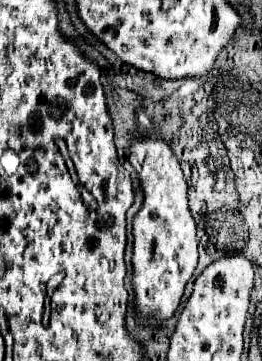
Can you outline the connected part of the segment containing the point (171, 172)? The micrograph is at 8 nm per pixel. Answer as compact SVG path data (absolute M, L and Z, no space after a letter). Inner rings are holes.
M147 138L147 140L135 140L131 144L131 166L139 174L139 182L143 186L145 202L141 210L137 212L133 220L133 290L135 290L135 304L137 312L151 318L151 320L167 320L175 314L179 300L183 296L183 290L187 286L187 280L191 278L195 266L197 266L197 224L189 212L187 206L187 184L181 172L181 166L177 158L173 156L169 144Z

